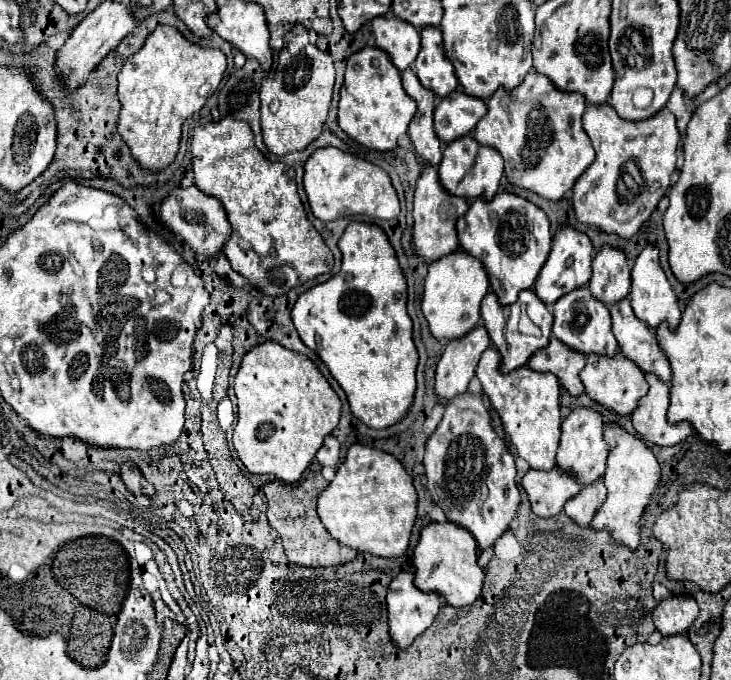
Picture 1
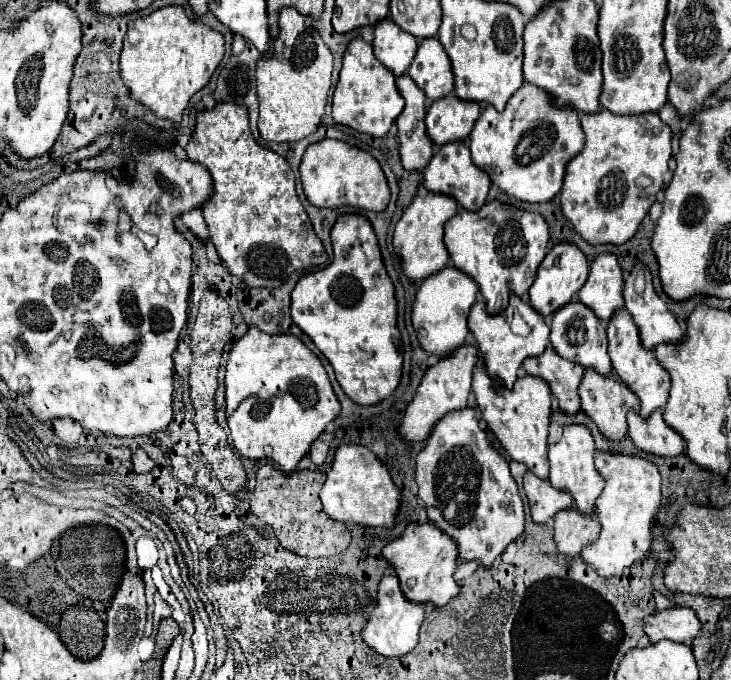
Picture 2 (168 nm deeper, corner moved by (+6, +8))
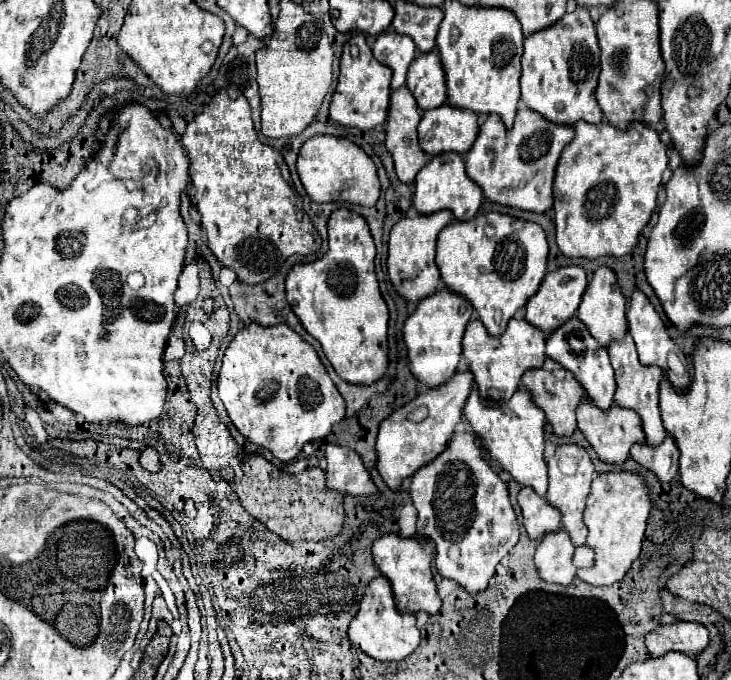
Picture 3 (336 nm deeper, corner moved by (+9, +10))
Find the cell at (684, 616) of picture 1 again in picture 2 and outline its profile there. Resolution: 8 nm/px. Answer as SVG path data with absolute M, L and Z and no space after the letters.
M675 606L647 616L643 630L649 636L649 642L653 644L663 638L691 644L701 634L701 622L691 608Z

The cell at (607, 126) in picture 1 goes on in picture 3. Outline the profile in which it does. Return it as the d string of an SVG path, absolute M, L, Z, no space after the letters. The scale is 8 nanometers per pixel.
M576 122L576 138L564 148L556 178L554 178L554 224L556 242L564 256L600 258L606 254L624 256L638 242L638 234L650 220L656 208L656 194L662 184L664 170L668 168L668 146L660 140L660 134L648 126L634 122L626 130L612 126L610 122Z

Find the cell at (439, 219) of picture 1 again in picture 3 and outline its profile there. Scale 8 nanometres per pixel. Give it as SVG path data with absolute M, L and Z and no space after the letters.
M438 210L432 214L410 214L394 224L388 240L388 274L400 296L418 302L434 294L442 286L440 270L436 266L436 238L444 226L452 222L450 210Z

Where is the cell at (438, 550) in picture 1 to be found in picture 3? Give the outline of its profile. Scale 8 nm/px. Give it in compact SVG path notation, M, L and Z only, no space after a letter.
M386 534L378 538L372 546L374 562L378 570L390 580L396 606L400 612L428 612L436 614L442 606L442 600L436 590L436 580L432 572L432 562L436 556L434 542L430 538L402 538L400 534Z

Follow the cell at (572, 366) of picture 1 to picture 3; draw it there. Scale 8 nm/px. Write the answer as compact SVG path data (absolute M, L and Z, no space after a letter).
M546 358L542 368L534 368L534 370L524 372L522 384L532 392L532 400L536 402L536 406L540 406L544 410L554 434L568 436L568 434L572 434L576 430L576 406L584 400L584 388L574 378L574 374L564 370L554 360Z

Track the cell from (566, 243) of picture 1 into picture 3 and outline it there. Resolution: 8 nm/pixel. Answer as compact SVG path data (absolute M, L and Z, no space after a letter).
M560 266L554 272L548 272L544 276L538 292L526 304L526 320L532 326L540 328L542 332L550 334L550 330L556 330L556 326L560 326L562 322L566 322L568 318L574 316L574 312L580 304L580 298L586 290L586 284L588 284L588 278L586 278L586 272L582 266Z

